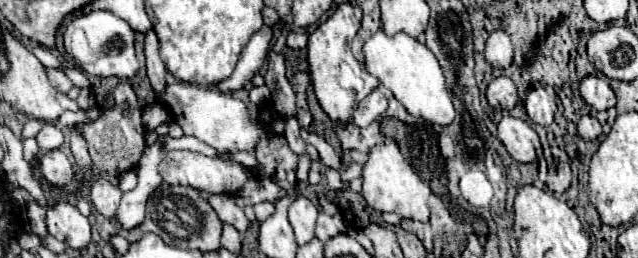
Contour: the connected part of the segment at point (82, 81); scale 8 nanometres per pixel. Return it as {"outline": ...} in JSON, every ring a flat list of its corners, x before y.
{"outline":[[65,68,65,74,67,74,67,78,69,78,77,88,87,88,87,86,89,86,89,80,87,80,87,76,85,76,81,70,77,70,77,68]]}

